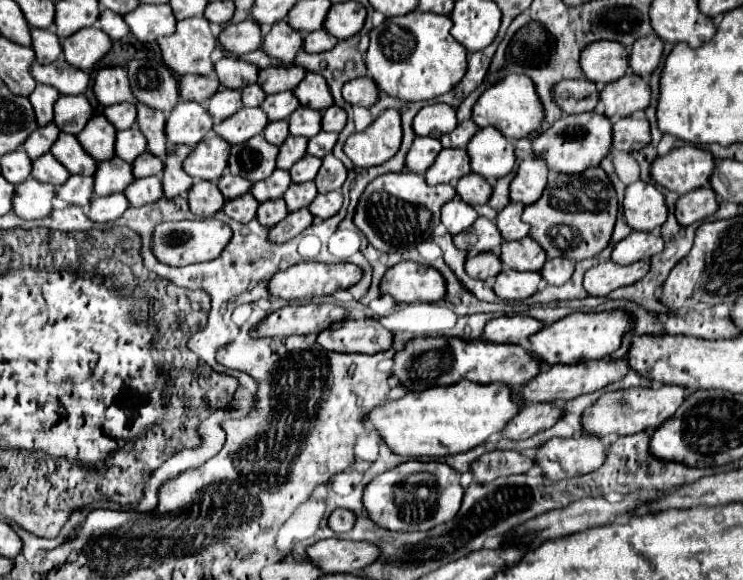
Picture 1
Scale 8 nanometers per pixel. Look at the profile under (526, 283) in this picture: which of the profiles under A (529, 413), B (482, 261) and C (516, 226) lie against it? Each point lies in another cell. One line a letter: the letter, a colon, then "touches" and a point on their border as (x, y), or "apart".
A: apart
B: touches (498, 274)
C: apart

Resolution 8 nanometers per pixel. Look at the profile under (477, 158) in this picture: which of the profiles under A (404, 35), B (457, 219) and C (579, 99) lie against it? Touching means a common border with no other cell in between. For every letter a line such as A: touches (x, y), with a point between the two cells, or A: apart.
A: apart
B: apart
C: apart

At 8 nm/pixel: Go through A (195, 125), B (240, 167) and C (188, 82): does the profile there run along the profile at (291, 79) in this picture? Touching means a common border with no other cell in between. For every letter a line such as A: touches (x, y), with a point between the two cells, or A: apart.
A: apart
B: apart
C: apart

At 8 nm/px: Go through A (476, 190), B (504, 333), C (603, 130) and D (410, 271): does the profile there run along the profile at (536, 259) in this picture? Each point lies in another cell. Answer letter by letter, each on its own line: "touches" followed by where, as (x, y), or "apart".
A: apart
B: apart
C: apart
D: apart

